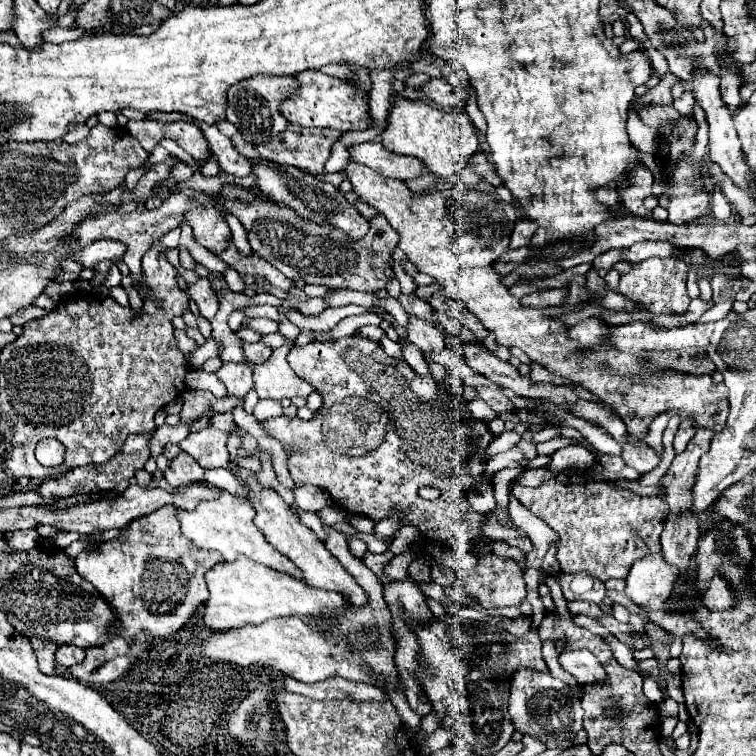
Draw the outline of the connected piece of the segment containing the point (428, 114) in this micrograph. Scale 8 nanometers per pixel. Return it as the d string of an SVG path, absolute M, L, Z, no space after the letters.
M404 97L396 99L394 109L388 117L388 125L380 137L380 143L388 151L420 159L426 167L426 173L438 177L440 181L462 171L468 165L468 157L478 149L478 129L466 113L436 109L434 105L408 101Z

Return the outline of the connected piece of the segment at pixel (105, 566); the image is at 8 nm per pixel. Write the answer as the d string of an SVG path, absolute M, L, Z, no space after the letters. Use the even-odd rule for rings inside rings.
M162 507L146 517L134 519L126 529L122 529L122 535L114 541L104 541L100 545L100 553L80 553L76 559L76 569L86 581L98 589L98 595L106 597L110 601L116 621L110 627L110 635L122 637L128 645L136 643L136 637L140 633L148 633L148 641L162 641L172 637L202 605L208 597L204 575L210 571L216 563L222 563L224 557L216 551L204 551L198 549L190 539L186 539L180 533L180 521L176 517L176 507Z

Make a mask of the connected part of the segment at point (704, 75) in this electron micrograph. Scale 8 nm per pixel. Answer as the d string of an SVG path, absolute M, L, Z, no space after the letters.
M694 69L692 75L696 77L692 81L692 93L694 93L694 99L696 103L702 107L704 115L706 115L706 121L708 121L708 151L710 151L710 159L714 163L718 163L722 167L722 171L734 179L734 183L746 191L750 185L748 185L748 165L744 163L744 155L742 155L742 149L740 149L740 141L738 141L738 135L736 135L736 129L734 129L734 121L732 121L732 113L728 111L726 103L722 101L722 95L720 95L720 79L716 73L710 73L710 71L702 71L702 69Z

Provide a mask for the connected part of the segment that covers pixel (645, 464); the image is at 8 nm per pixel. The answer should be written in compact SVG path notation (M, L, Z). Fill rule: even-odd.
M634 439L634 441L626 441L626 445L622 447L624 447L622 459L626 461L626 465L634 467L640 473L648 473L660 463L660 455L646 441Z

